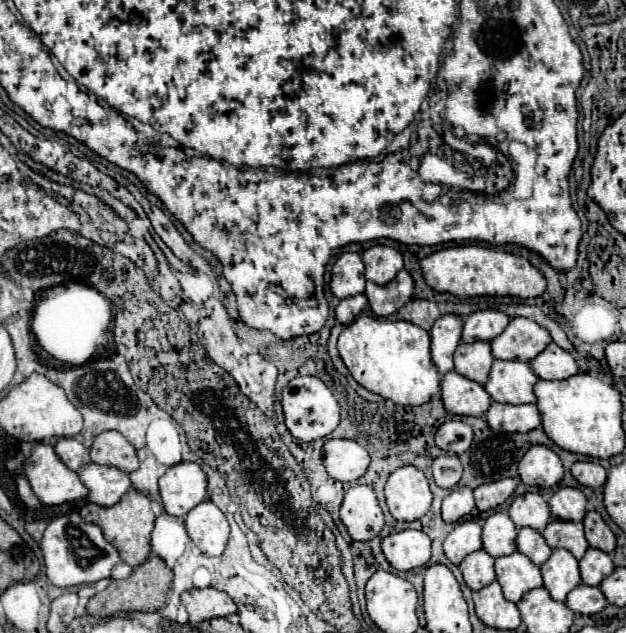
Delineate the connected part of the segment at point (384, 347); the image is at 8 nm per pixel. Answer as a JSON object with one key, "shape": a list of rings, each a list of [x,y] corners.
{"shape":[[[360,315],[356,321],[346,325],[346,329],[338,337],[338,351],[342,361],[346,363],[350,375],[368,391],[392,399],[396,405],[424,405],[432,399],[432,395],[440,393],[440,379],[442,375],[438,373],[436,365],[432,363],[430,355],[430,333],[424,331],[422,327],[416,327],[414,323],[408,321],[388,321],[388,319],[378,319],[372,315]]]}

